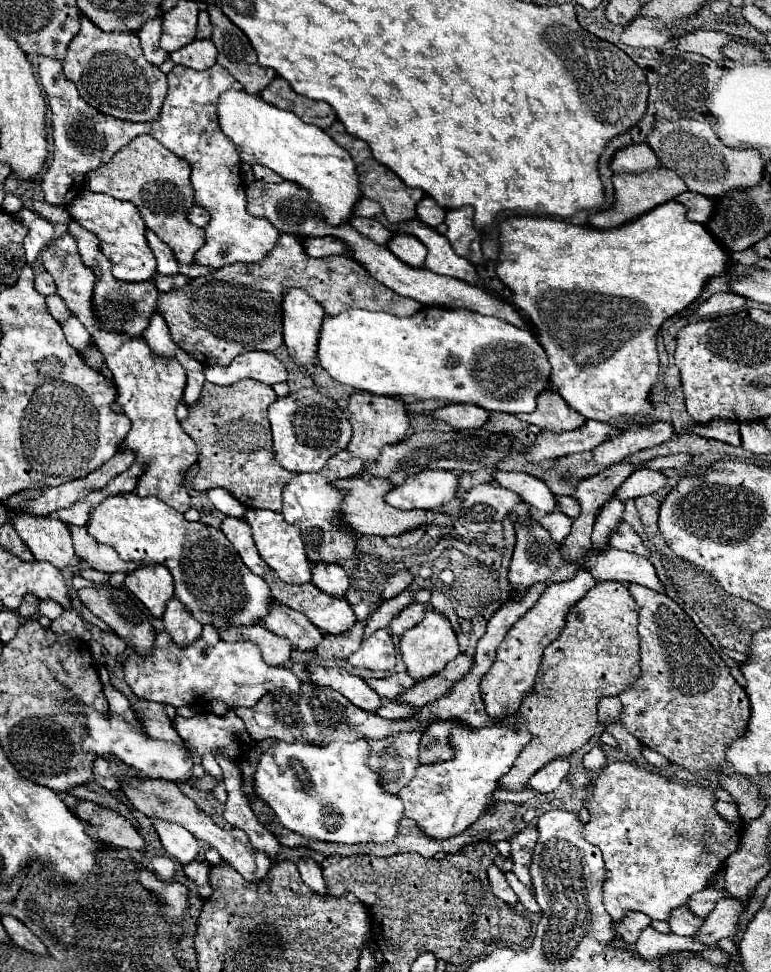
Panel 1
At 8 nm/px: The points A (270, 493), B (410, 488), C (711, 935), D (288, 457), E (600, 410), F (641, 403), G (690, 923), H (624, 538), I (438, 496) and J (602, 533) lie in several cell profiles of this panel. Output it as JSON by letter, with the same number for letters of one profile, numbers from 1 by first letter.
{"A":1,"B":2,"C":3,"D":4,"E":5,"F":5,"G":6,"H":7,"I":2,"J":8}

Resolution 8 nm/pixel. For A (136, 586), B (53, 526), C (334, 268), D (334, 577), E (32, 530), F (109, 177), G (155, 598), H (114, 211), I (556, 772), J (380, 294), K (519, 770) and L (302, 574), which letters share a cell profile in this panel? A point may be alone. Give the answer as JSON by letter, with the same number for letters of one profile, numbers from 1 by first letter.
{"A":1,"B":2,"C":3,"D":4,"E":2,"F":5,"G":1,"H":6,"I":7,"J":3,"K":8,"L":9}

